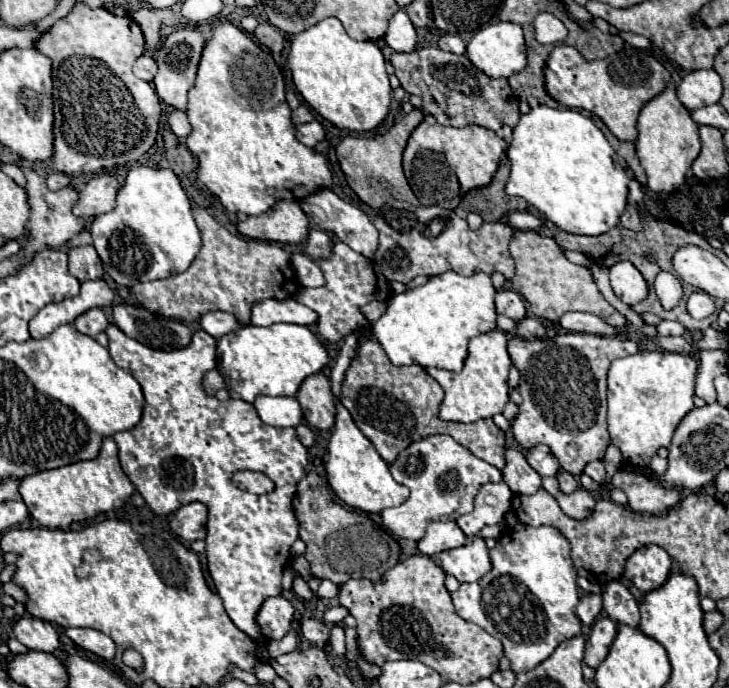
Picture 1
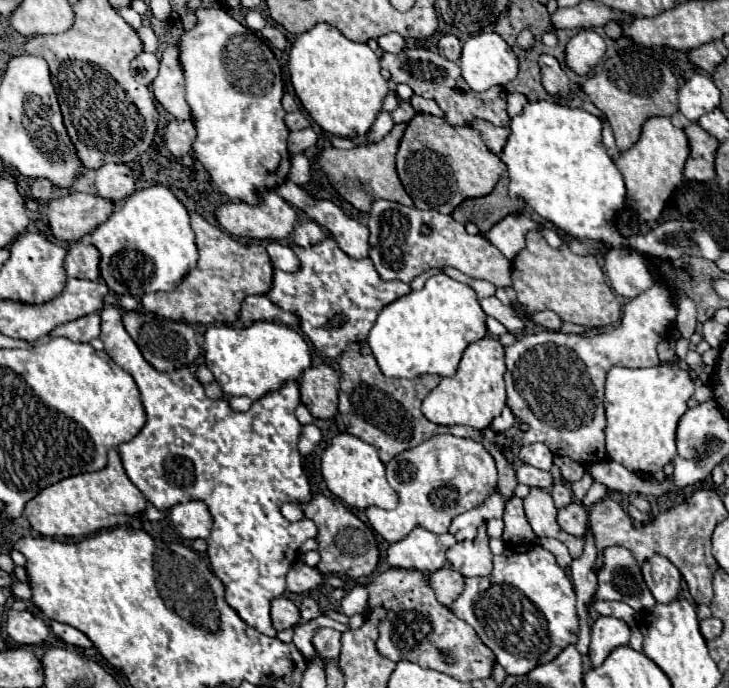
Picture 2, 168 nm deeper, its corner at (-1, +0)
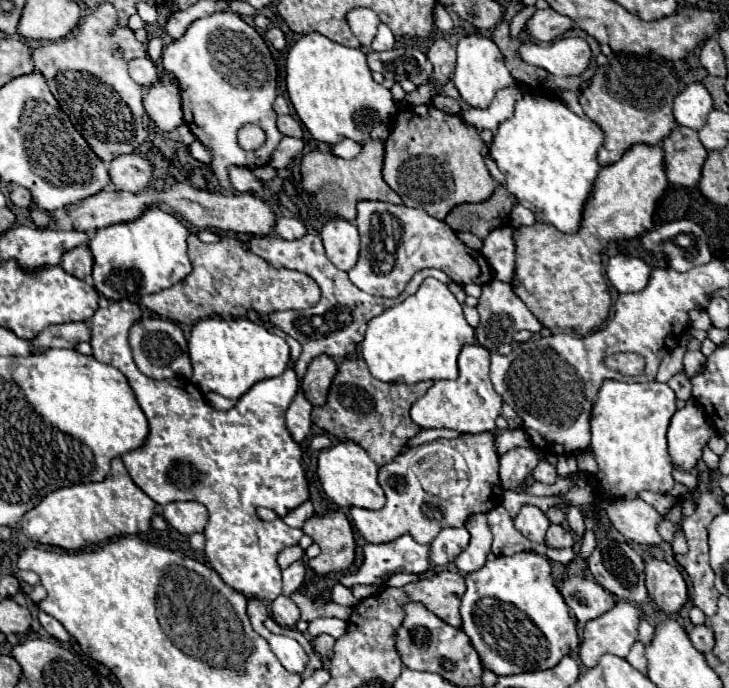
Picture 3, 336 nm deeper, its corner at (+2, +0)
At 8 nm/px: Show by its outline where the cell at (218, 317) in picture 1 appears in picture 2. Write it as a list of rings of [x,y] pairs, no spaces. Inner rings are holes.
[[[253,295],[253,297],[247,297],[243,301],[241,317],[235,323],[235,327],[247,327],[253,321],[279,321],[279,323],[285,323],[285,325],[291,325],[291,327],[295,327],[299,323],[293,313],[279,309],[265,295]]]

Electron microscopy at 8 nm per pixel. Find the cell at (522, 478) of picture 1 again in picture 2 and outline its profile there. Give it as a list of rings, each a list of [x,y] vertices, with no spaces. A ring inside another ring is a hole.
[[[525,463],[517,467],[517,481],[529,487],[539,487],[539,489],[549,489],[553,485],[553,477],[549,471],[541,471]]]

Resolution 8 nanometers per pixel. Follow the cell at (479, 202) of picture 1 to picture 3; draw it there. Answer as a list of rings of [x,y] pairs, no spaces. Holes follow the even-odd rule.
[[[498,185],[490,199],[482,203],[464,203],[456,205],[444,219],[456,231],[470,231],[476,237],[484,239],[492,229],[508,225],[514,199],[508,195],[504,185]]]

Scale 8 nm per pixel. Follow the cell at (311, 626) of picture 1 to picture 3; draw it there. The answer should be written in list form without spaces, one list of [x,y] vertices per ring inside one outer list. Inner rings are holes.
[[[318,635],[318,637],[314,637],[312,645],[314,645],[314,651],[318,655],[328,657],[332,653],[332,647],[334,647],[334,637],[330,637],[330,635]]]

